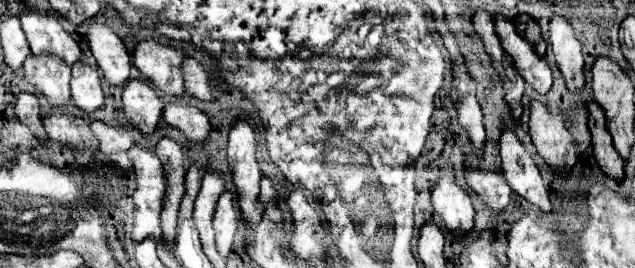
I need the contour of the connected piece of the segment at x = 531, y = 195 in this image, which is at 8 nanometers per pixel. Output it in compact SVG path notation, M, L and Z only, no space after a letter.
M503 128L499 146L503 158L503 174L507 174L507 182L513 188L513 192L521 194L531 204L539 206L543 212L549 212L549 194L543 186L539 168L533 156L527 152L525 144L509 128Z

